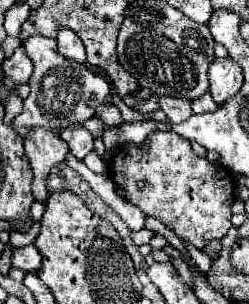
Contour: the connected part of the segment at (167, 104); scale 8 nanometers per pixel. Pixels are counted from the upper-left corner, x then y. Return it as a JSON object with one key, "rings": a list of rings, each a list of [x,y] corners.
{"rings":[[[159,97],[161,109],[167,113],[167,119],[171,123],[181,123],[191,115],[191,103],[185,99],[175,99],[175,97]]]}

